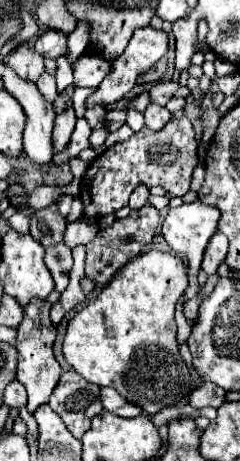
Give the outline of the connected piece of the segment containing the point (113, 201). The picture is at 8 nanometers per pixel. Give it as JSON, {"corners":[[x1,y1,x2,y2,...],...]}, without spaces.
{"corners":[[185,116,169,120,169,124,159,132,153,132,151,128,143,126,143,130,133,134,129,140,111,146,95,162,89,164,89,170,81,180,81,200,85,210,75,224,67,226,65,244,69,248,89,244,99,232,97,218,115,214,119,208,127,206,129,194,139,184,145,184,147,188,161,186,165,192,173,196,185,196,189,192,191,174,197,168,197,162,199,156,195,146,195,130]]}

